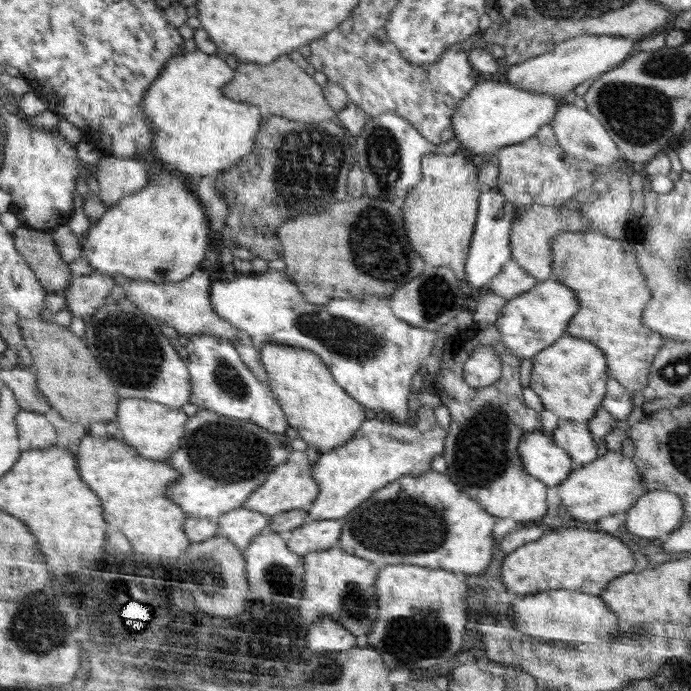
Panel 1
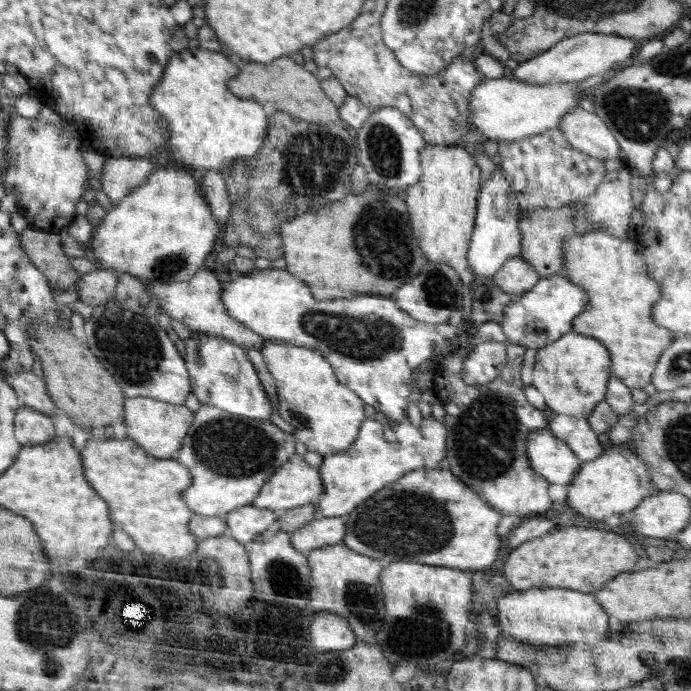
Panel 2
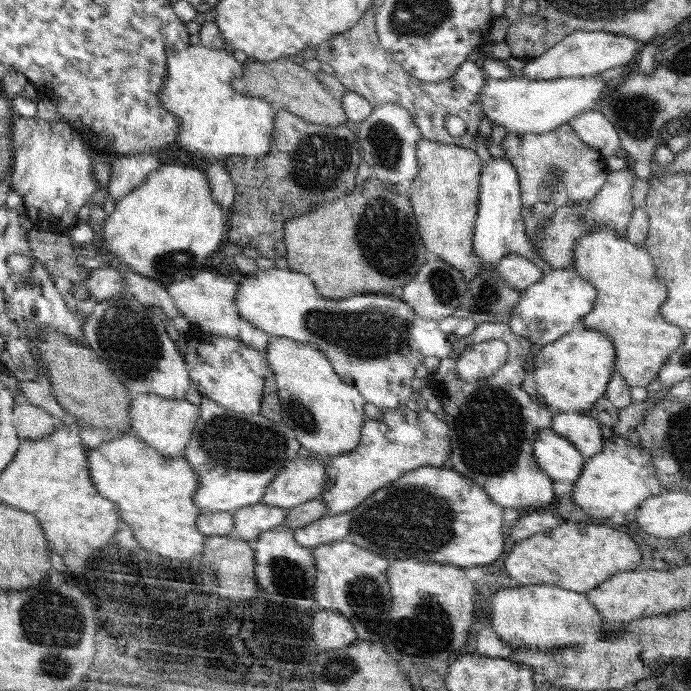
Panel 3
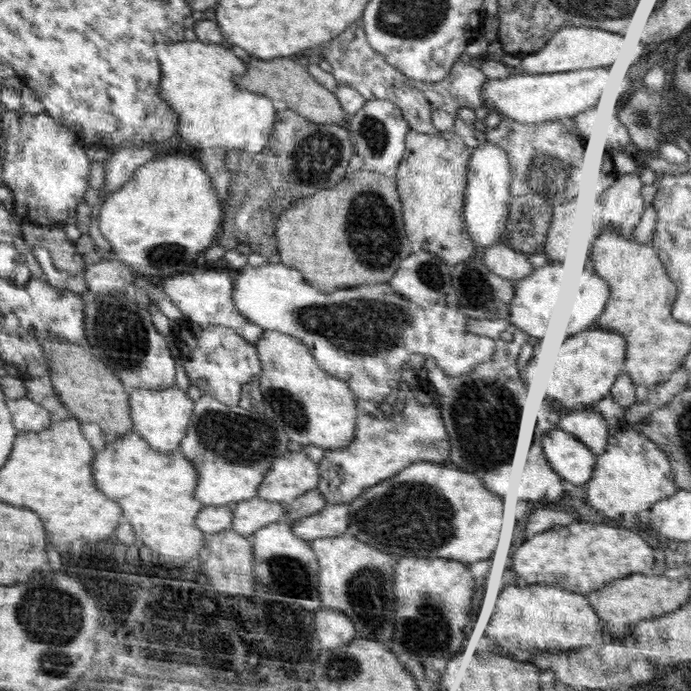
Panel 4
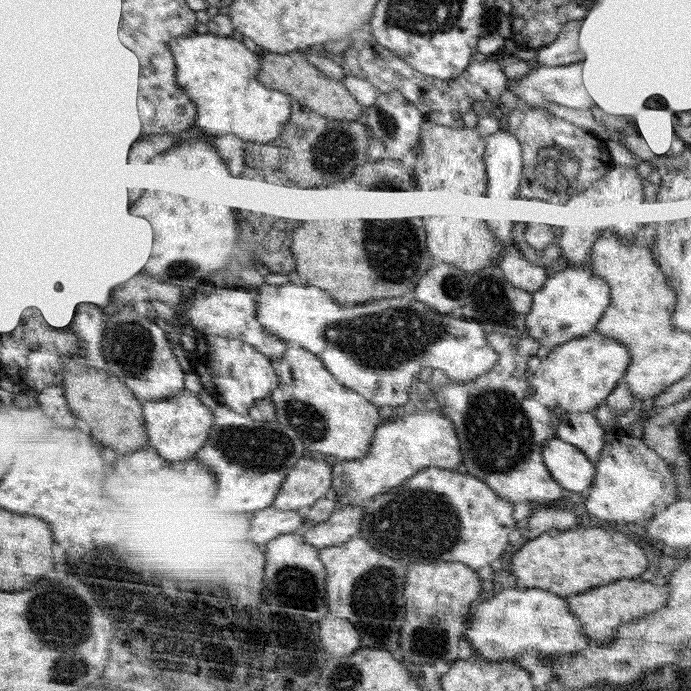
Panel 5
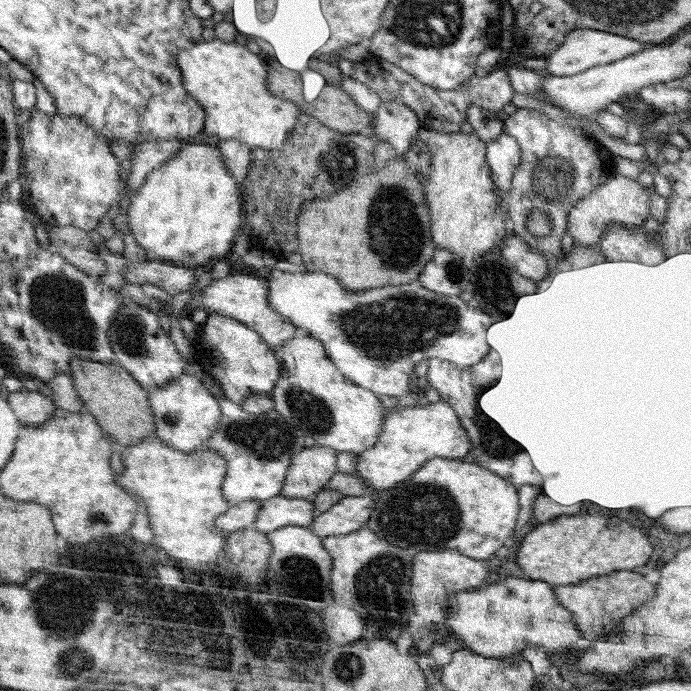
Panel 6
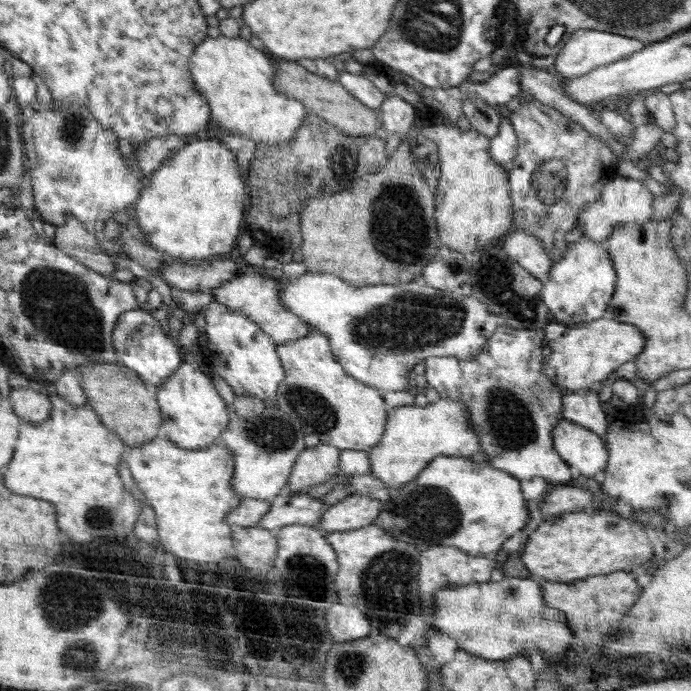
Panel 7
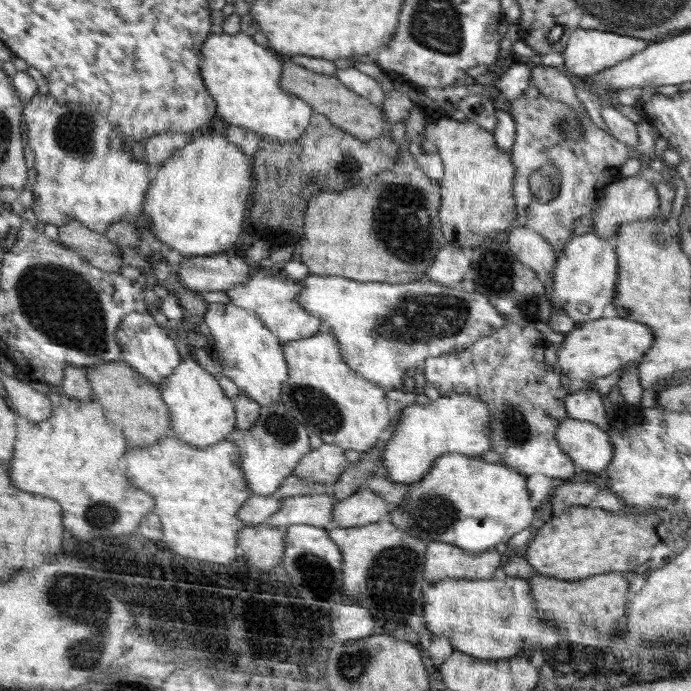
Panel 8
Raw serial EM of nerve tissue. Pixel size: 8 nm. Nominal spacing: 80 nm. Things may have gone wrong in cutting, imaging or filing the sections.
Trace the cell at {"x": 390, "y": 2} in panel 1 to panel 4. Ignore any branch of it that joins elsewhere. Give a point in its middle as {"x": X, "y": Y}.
{"x": 353, "y": 61}

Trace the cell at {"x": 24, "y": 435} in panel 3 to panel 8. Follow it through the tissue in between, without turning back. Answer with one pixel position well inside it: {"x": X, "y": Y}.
{"x": 34, "y": 406}

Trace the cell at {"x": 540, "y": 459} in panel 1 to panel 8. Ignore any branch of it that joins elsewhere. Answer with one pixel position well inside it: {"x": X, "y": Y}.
{"x": 587, "y": 444}

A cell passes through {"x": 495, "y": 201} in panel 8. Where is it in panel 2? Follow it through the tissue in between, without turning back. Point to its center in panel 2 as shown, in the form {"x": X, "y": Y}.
{"x": 443, "y": 204}

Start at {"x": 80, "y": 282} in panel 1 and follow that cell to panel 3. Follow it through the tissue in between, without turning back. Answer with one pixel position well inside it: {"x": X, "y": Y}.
{"x": 108, "y": 283}

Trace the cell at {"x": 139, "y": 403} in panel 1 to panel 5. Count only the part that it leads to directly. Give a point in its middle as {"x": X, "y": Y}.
{"x": 178, "y": 427}

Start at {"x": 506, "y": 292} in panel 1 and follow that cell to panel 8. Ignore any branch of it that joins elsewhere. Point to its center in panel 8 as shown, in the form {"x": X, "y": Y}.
{"x": 533, "y": 252}

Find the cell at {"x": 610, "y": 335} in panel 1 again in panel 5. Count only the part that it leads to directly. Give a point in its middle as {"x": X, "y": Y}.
{"x": 641, "y": 307}

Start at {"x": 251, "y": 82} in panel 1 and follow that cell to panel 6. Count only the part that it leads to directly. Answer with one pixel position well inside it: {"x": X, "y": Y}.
{"x": 287, "y": 79}

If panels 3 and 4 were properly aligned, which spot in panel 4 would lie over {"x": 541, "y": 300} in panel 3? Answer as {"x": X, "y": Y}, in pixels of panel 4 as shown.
{"x": 531, "y": 297}

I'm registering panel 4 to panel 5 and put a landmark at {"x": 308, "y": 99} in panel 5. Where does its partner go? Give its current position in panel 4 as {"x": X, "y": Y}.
{"x": 301, "y": 106}

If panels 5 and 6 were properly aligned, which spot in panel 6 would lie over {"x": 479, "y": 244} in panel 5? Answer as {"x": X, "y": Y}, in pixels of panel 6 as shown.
{"x": 479, "y": 235}

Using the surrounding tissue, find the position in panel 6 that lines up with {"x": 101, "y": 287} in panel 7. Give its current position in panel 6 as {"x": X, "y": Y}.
{"x": 101, "y": 287}

